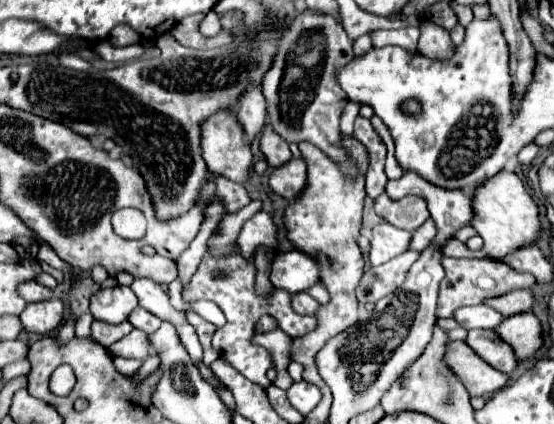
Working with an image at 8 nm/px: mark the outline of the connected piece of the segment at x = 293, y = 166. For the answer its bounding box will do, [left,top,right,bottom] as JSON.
[269,158,305,200]

